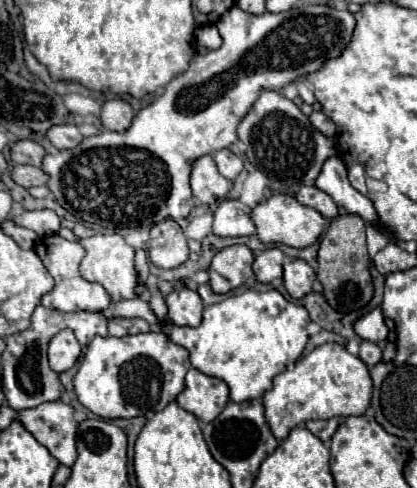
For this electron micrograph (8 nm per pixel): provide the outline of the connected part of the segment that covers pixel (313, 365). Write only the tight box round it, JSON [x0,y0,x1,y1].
[263,344,373,440]

